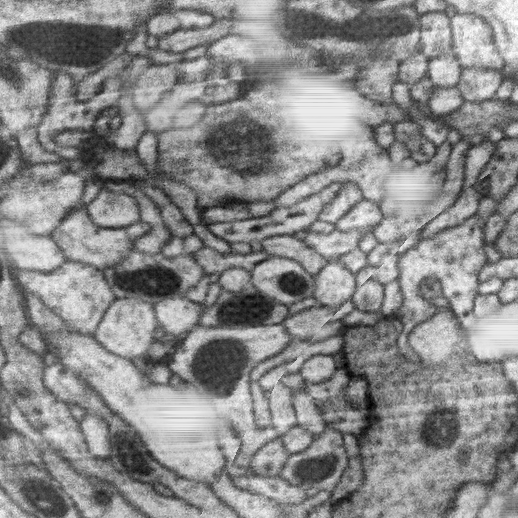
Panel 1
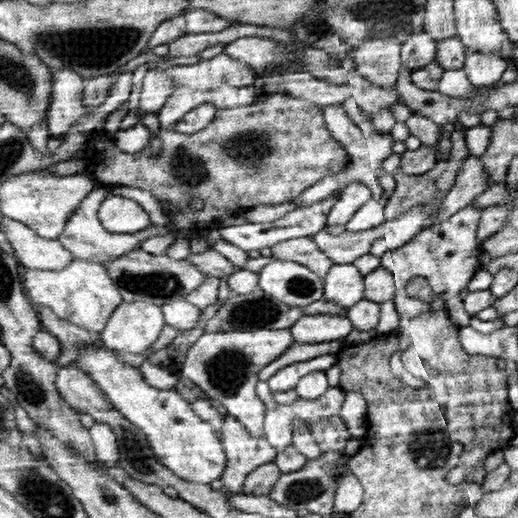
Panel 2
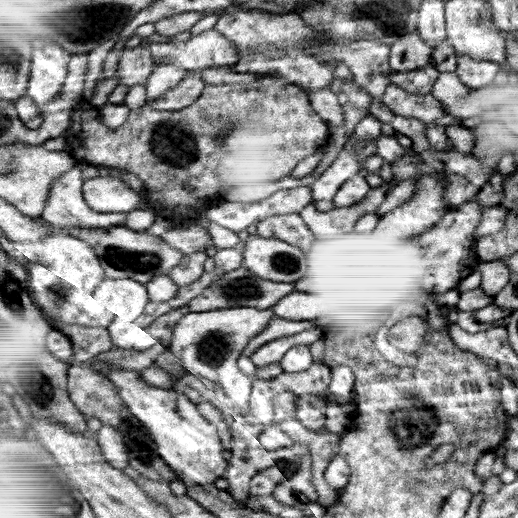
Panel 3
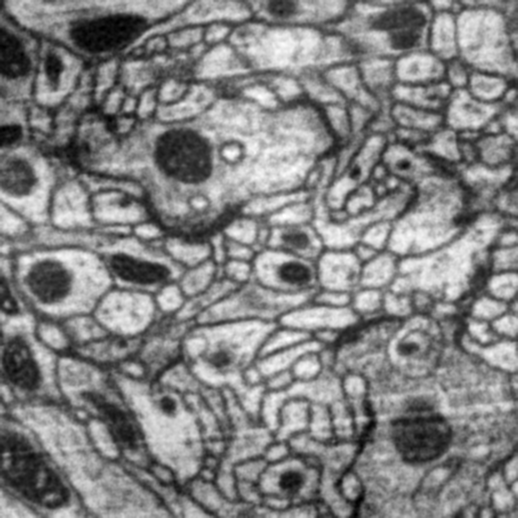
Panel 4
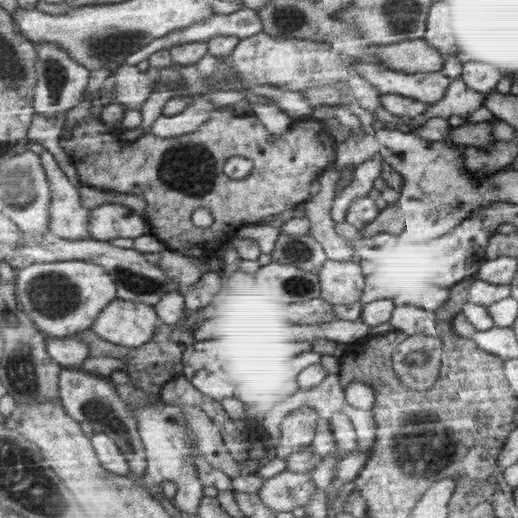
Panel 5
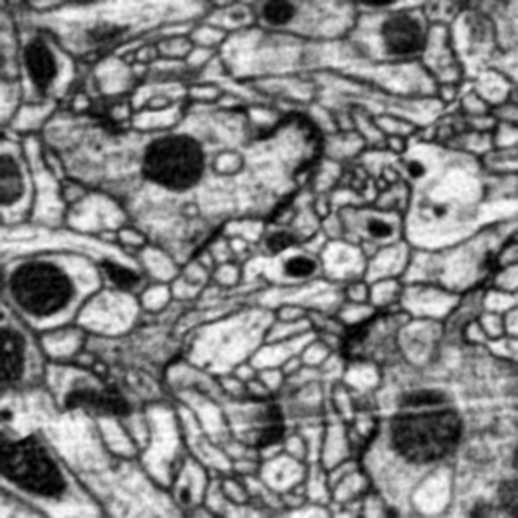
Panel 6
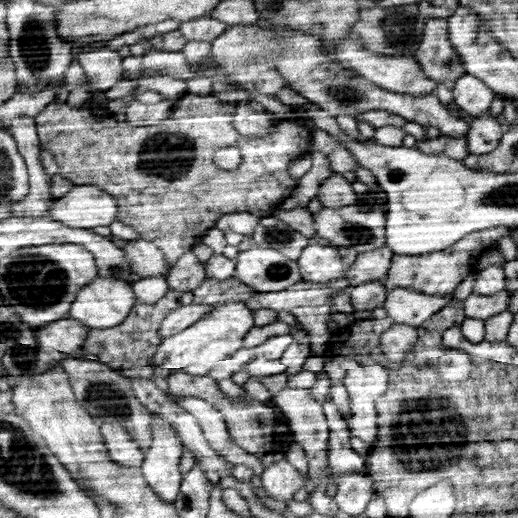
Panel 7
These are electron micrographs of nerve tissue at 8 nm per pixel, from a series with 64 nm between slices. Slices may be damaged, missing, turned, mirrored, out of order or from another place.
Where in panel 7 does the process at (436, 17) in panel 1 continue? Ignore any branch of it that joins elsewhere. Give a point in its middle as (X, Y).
(437, 58)

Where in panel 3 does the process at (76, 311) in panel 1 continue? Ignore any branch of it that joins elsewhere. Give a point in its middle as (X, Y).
(66, 270)

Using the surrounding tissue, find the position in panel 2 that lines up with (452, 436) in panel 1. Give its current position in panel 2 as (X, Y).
(448, 456)

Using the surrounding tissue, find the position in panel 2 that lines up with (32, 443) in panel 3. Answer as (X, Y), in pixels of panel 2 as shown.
(24, 444)

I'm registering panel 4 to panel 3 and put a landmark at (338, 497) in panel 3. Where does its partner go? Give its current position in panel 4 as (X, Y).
(349, 508)

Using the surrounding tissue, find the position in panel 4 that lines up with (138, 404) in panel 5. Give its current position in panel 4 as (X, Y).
(134, 391)

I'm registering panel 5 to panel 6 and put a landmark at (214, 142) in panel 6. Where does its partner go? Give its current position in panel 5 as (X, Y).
(226, 149)

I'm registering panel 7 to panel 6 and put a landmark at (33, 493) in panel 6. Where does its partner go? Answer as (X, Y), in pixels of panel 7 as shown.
(37, 500)

